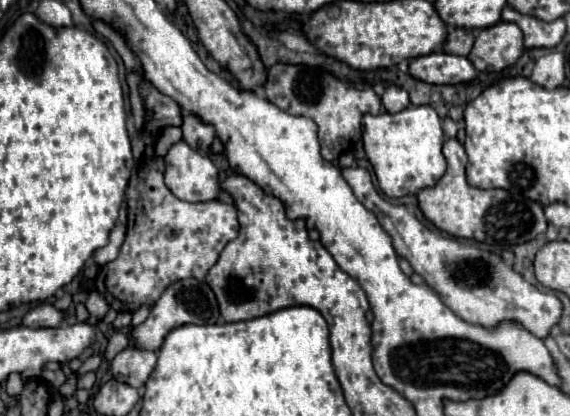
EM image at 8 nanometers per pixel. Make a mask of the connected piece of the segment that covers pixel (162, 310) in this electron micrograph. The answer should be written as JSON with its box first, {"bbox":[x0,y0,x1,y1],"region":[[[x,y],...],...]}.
{"bbox":[134,278,218,350],"region":[[[186,278],[186,280],[178,280],[174,284],[170,284],[170,288],[166,288],[166,292],[162,292],[162,296],[154,302],[150,316],[134,328],[134,338],[136,338],[136,346],[146,348],[146,350],[158,350],[162,346],[164,336],[182,324],[214,324],[218,320],[218,302],[216,296],[212,292],[212,288],[206,282],[194,280],[194,278]]]}

